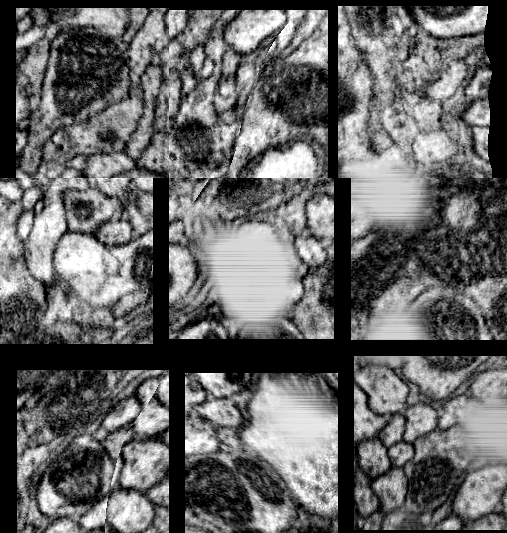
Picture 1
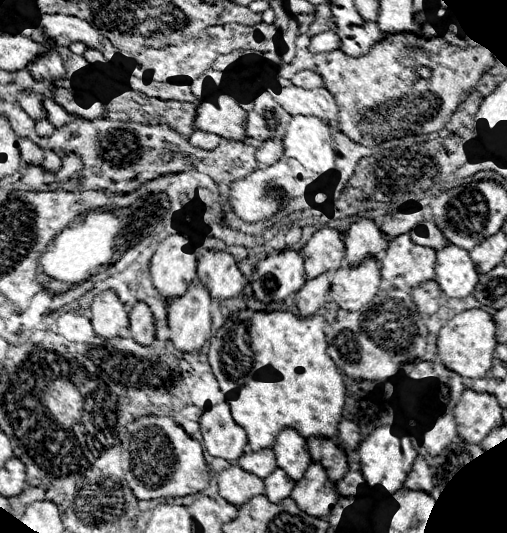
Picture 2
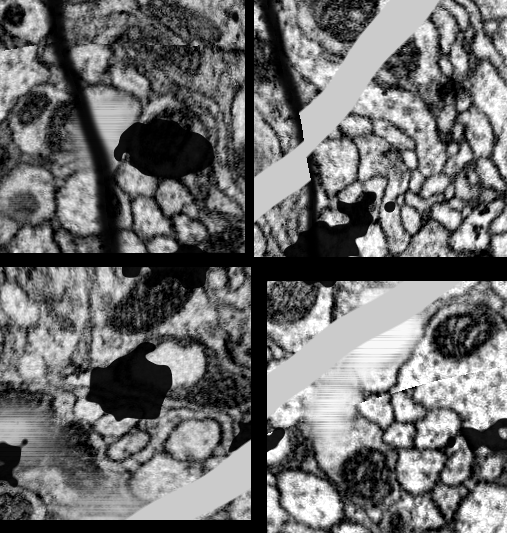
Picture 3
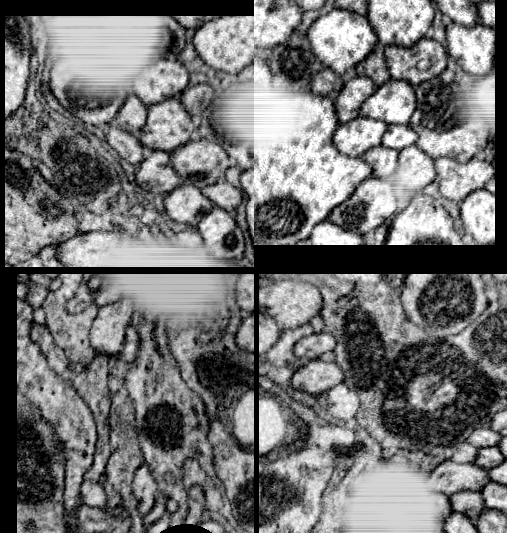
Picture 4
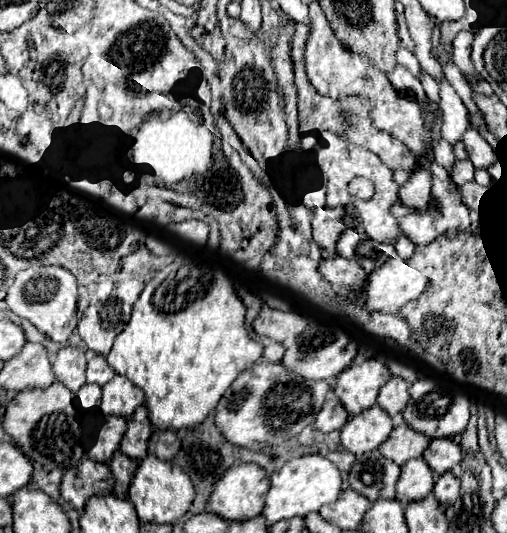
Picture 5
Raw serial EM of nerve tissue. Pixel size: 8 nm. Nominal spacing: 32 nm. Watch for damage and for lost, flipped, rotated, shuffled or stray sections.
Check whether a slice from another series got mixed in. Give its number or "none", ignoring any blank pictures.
none

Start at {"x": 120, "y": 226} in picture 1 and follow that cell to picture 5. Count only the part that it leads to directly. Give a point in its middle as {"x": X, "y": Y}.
{"x": 348, "y": 279}

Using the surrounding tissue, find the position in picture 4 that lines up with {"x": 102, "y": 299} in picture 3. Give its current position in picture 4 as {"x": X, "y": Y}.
{"x": 312, "y": 514}

